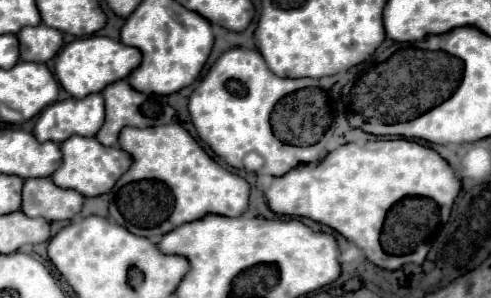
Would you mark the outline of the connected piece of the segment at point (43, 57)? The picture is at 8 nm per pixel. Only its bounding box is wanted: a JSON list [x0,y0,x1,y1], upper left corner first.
[17,25,63,63]

